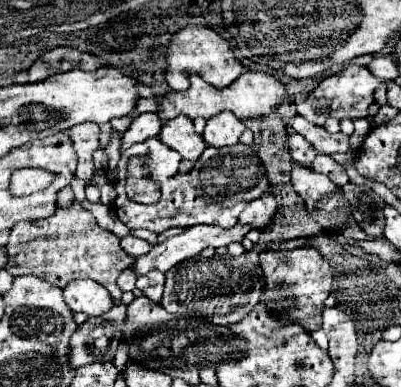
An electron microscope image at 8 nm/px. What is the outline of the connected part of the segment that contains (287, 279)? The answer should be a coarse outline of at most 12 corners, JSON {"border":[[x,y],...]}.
{"border":[[314,247],[262,251],[262,303],[322,327],[332,267]]}

